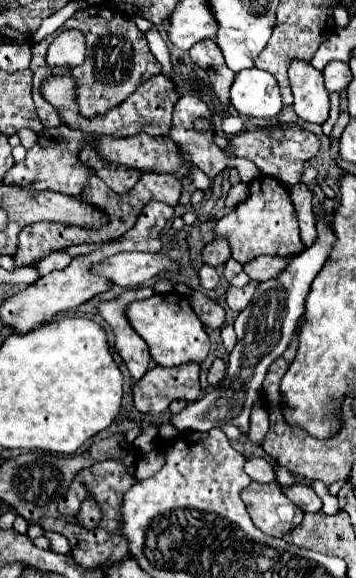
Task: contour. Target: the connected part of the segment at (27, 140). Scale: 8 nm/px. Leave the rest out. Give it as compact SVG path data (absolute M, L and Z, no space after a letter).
M22 128L17 132L21 144L28 150L37 144L39 137L30 128Z

